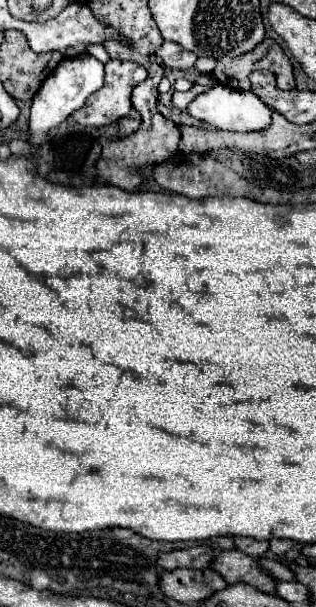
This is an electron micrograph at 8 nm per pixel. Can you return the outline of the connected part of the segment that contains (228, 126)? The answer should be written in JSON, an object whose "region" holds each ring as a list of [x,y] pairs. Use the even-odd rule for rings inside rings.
{"region":[[[217,85],[205,93],[199,93],[187,111],[195,117],[201,119],[217,129],[225,131],[257,131],[265,129],[271,121],[271,109],[253,93],[253,91],[239,91],[239,89],[229,89],[225,85]]]}

